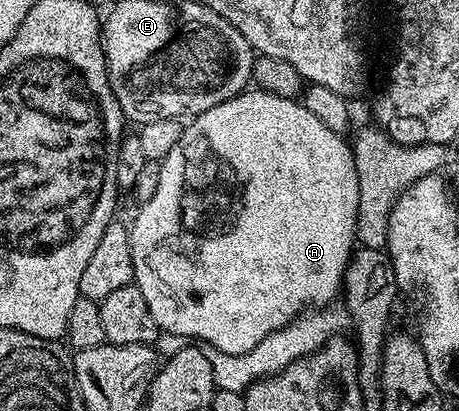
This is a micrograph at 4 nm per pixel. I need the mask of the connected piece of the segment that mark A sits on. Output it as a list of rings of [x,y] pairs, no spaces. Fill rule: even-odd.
[[[247,89],[243,91],[241,95],[232,97],[220,105],[208,109],[202,115],[193,116],[193,118],[183,126],[182,136],[178,138],[176,145],[172,145],[172,149],[160,160],[156,193],[152,193],[152,197],[145,199],[141,204],[142,208],[138,211],[138,216],[134,219],[134,224],[131,222],[128,227],[130,232],[130,248],[132,249],[134,283],[140,289],[140,293],[144,293],[144,301],[148,301],[148,309],[152,309],[152,317],[156,321],[158,328],[167,335],[182,335],[187,341],[197,341],[202,345],[211,343],[209,346],[220,353],[243,355],[254,349],[260,341],[264,341],[264,337],[268,337],[274,331],[279,331],[281,327],[287,327],[292,320],[298,318],[307,308],[318,309],[323,305],[333,304],[330,302],[332,302],[334,298],[336,300],[339,298],[342,290],[342,278],[346,272],[346,264],[350,262],[350,256],[356,247],[356,217],[358,216],[358,174],[356,173],[356,161],[354,160],[351,144],[347,142],[347,140],[345,143],[342,138],[343,136],[339,134],[339,132],[328,129],[328,125],[324,125],[324,121],[320,121],[314,114],[308,113],[306,106],[298,99],[276,97],[272,93],[264,93],[257,89]],[[270,239],[274,239],[276,246],[282,247],[282,283],[270,283]]]

